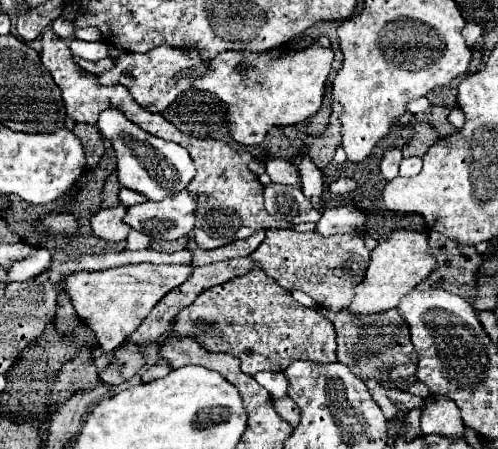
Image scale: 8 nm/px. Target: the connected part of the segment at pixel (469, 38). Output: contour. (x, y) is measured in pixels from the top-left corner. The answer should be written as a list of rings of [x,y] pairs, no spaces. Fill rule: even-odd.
[[[468,22],[468,24],[464,26],[464,30],[462,30],[462,36],[464,36],[468,48],[472,48],[472,46],[480,40],[480,36],[482,36],[482,28],[480,28],[478,24],[474,24],[474,22]]]

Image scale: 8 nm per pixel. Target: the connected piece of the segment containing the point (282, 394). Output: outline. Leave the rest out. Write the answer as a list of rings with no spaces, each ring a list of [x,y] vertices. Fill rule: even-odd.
[[[258,372],[254,378],[270,392],[270,396],[274,400],[290,398],[290,394],[288,394],[290,384],[288,384],[288,378],[282,372],[278,372],[278,374],[274,374],[274,372]]]

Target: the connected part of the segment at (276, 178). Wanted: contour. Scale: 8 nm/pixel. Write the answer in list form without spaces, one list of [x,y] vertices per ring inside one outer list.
[[[270,160],[266,164],[266,172],[272,178],[272,182],[280,182],[280,184],[292,184],[298,186],[300,184],[300,174],[298,168],[286,160]]]

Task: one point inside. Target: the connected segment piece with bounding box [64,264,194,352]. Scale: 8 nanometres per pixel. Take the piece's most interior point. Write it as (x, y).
(113, 302)

